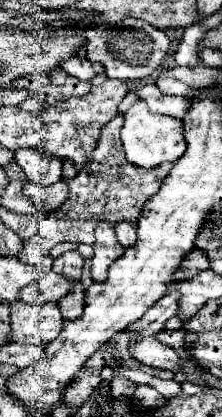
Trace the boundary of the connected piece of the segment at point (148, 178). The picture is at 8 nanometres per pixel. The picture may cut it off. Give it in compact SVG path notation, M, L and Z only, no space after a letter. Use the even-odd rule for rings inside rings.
M115 116L111 122L107 122L101 128L99 144L95 146L93 162L87 164L87 170L79 172L75 178L67 182L69 186L69 198L67 202L55 210L49 216L41 218L39 232L25 242L23 250L19 252L19 260L39 266L41 256L49 256L49 250L59 242L83 242L93 244L95 240L95 228L99 220L107 222L137 222L141 216L143 204L159 192L165 176L173 168L173 164L161 164L155 168L141 168L125 160L120 138L120 130L123 127L123 116Z

